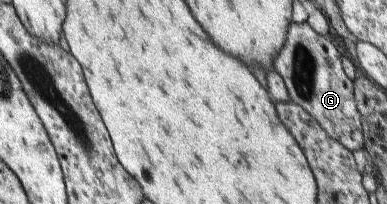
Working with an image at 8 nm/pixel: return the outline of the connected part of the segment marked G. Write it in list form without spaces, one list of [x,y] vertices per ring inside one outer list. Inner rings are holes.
[[[292,22],[284,47],[273,64],[286,84],[291,101],[311,114],[329,138],[353,152],[363,148],[364,136],[361,115],[354,99],[354,81],[343,71],[341,57],[330,36],[315,32],[308,22]]]

